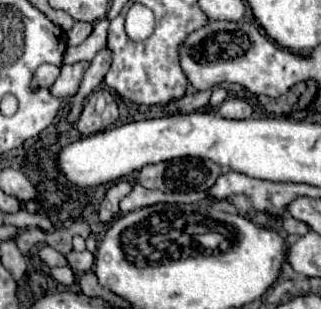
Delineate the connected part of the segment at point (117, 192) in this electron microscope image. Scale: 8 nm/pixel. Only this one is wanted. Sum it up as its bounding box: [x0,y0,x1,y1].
[99,183,131,223]

